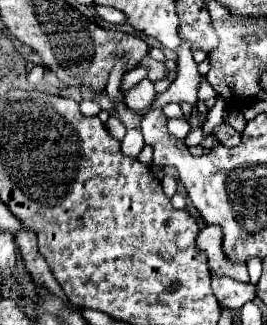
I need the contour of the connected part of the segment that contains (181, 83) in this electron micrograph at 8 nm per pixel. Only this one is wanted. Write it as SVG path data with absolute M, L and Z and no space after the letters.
M182 43L182 47L178 49L178 73L176 79L172 81L172 85L163 93L155 96L154 102L150 107L137 114L142 118L145 114L154 108L162 108L166 103L180 103L180 101L188 101L192 105L196 105L198 101L198 87L204 79L204 75L200 75L192 53L188 49L188 43Z

